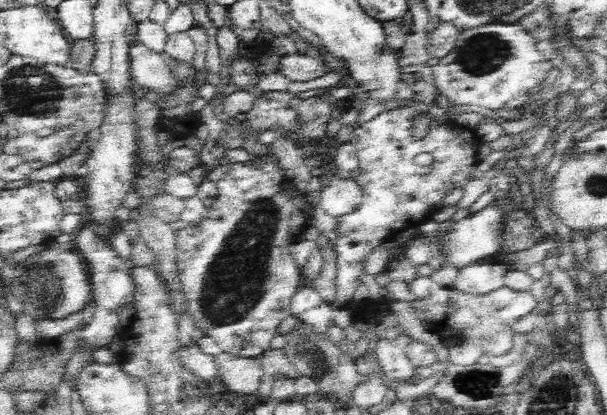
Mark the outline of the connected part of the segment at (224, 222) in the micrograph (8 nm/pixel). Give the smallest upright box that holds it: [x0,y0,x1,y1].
[176,153,313,358]

